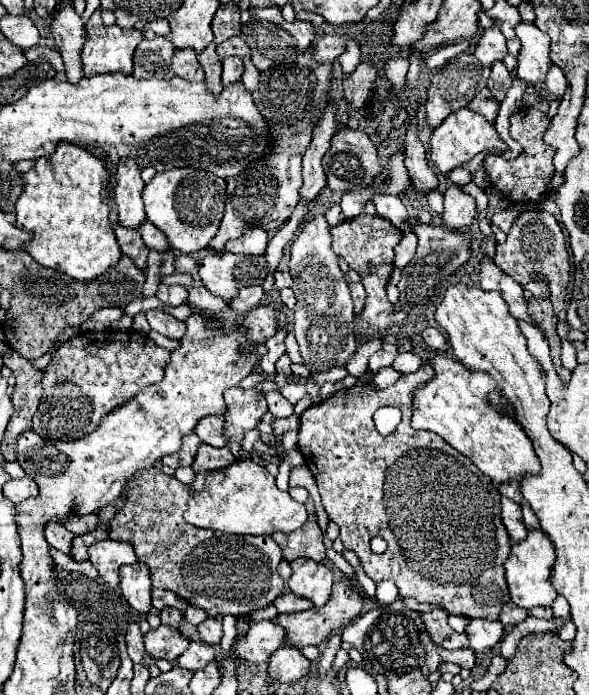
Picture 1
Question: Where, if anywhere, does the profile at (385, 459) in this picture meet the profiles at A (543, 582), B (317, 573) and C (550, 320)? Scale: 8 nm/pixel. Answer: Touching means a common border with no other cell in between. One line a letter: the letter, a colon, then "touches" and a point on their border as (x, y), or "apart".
A: touches (504, 573)
B: apart
C: apart

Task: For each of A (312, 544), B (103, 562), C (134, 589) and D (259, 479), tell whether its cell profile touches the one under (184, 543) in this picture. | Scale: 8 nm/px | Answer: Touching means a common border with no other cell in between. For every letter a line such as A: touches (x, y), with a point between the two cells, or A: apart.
A: touches (278, 545)
B: touches (128, 543)
C: touches (149, 570)
D: touches (216, 529)

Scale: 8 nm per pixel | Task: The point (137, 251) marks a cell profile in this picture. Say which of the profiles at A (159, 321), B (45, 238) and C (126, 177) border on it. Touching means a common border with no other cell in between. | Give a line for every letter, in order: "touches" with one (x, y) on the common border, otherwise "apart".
A: apart
B: touches (116, 240)
C: touches (126, 226)

